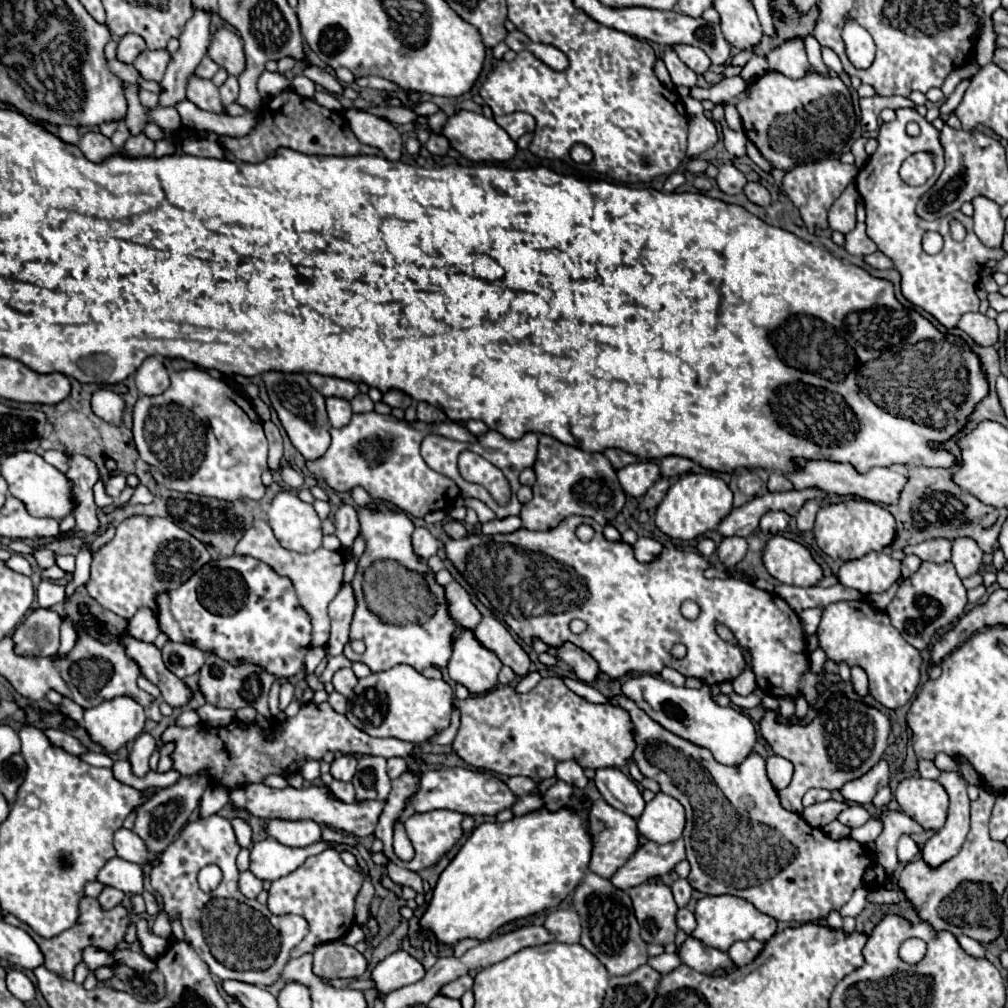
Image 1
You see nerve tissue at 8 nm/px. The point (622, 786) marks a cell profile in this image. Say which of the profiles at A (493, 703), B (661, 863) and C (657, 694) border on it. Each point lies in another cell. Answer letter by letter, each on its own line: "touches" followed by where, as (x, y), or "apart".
A: touches (607, 767)
B: apart
C: apart

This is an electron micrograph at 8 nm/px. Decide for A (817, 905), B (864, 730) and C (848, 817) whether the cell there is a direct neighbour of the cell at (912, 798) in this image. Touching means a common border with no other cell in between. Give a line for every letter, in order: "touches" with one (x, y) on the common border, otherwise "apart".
A: apart
B: apart
C: apart

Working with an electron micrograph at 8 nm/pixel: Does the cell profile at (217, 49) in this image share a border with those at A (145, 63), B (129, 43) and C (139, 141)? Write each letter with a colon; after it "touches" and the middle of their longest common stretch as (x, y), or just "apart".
A: apart
B: apart
C: apart

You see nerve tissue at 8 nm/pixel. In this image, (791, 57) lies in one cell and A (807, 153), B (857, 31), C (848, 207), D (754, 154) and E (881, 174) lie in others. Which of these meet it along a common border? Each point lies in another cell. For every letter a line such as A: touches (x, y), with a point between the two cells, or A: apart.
A: touches (788, 75)
B: apart
C: apart
D: apart
E: apart

